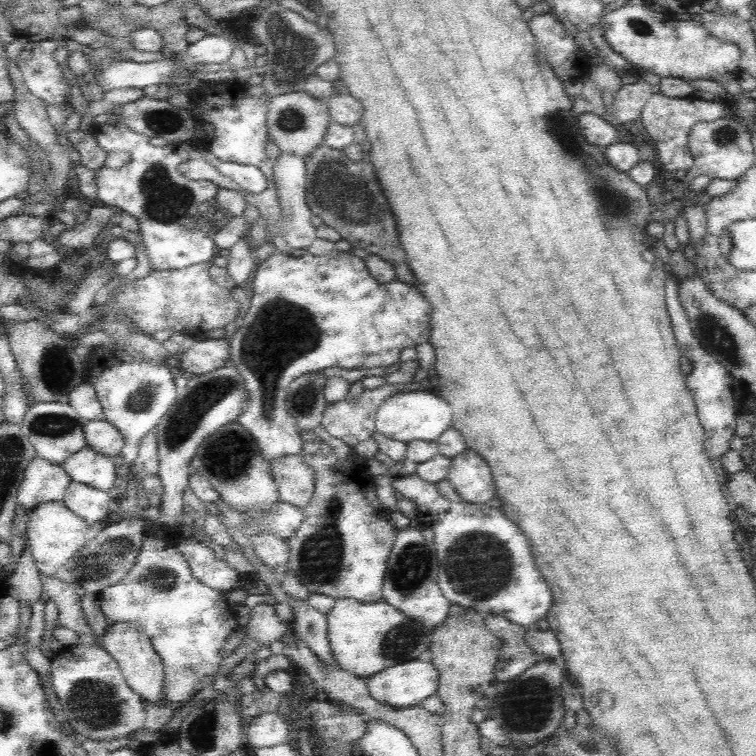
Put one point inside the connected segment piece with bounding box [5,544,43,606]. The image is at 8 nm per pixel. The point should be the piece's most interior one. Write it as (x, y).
(24, 583)

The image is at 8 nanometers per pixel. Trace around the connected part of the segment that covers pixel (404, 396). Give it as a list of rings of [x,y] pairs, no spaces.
[[[400,387],[391,395],[384,400],[375,416],[375,430],[384,436],[404,443],[411,440],[436,441],[451,426],[452,410],[444,398],[428,392],[418,392],[418,389],[401,392]]]

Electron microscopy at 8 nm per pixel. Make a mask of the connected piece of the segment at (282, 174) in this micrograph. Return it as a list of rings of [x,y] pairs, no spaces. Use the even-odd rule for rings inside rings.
[[[281,153],[273,163],[273,179],[277,190],[281,217],[275,225],[275,234],[286,241],[288,248],[307,249],[316,238],[316,227],[310,221],[311,208],[306,200],[307,172],[302,156]]]

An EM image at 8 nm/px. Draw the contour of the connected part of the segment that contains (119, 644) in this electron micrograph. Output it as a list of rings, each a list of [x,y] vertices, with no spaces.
[[[116,621],[107,626],[101,636],[101,640],[101,646],[116,660],[126,682],[134,692],[140,695],[140,698],[155,704],[163,699],[162,683],[165,675],[163,662],[148,635],[136,630],[136,624],[134,623]]]

